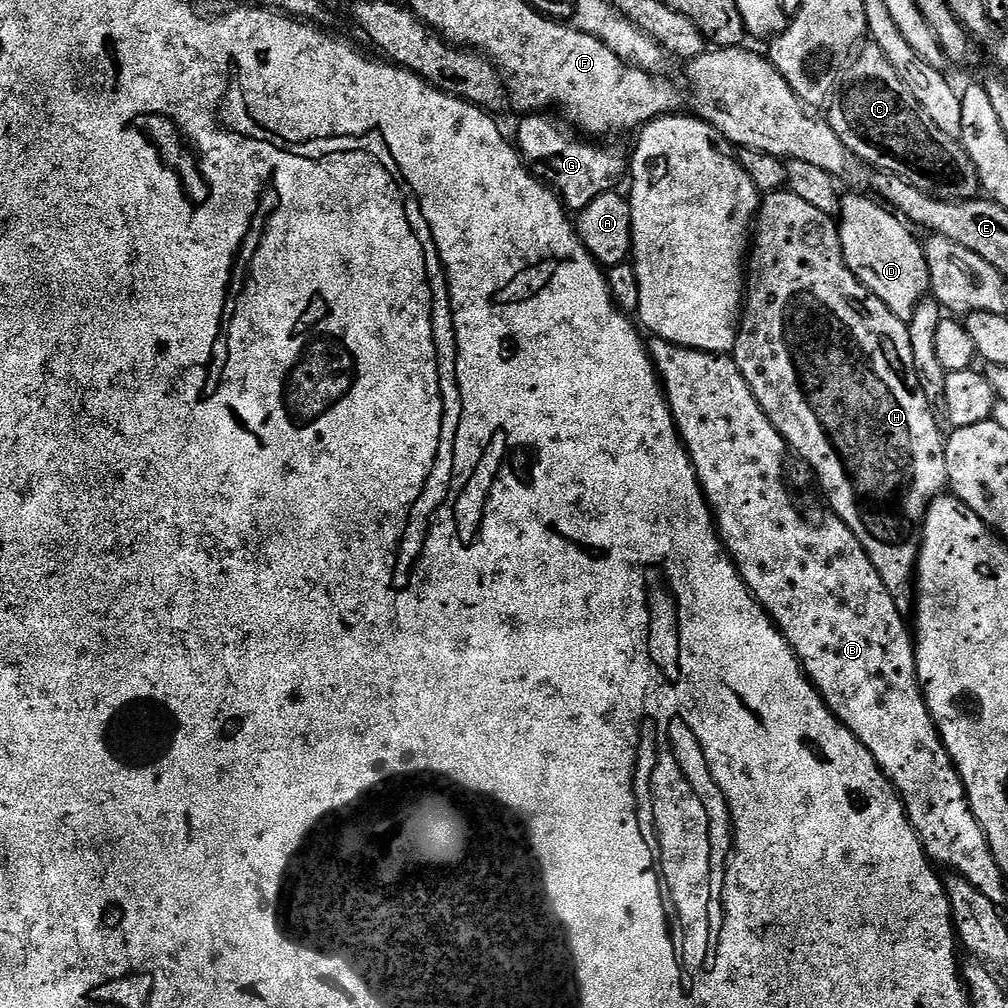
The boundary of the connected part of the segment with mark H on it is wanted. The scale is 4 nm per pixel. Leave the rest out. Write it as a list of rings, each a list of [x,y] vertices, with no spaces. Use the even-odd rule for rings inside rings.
[[[769,192],[760,201],[754,221],[754,239],[751,241],[750,255],[746,260],[746,295],[740,326],[736,329],[734,359],[738,370],[742,370],[742,378],[746,378],[758,406],[768,415],[778,434],[782,434],[785,445],[791,451],[793,448],[796,451],[795,455],[809,465],[818,484],[820,480],[820,488],[832,507],[829,509],[839,520],[846,522],[854,538],[862,542],[870,562],[874,562],[874,570],[878,570],[882,582],[886,584],[886,590],[890,590],[890,594],[898,602],[911,601],[914,596],[916,559],[920,557],[920,538],[924,534],[924,515],[928,513],[929,503],[948,488],[944,453],[946,436],[943,431],[940,433],[941,421],[932,411],[930,402],[922,390],[922,382],[918,382],[918,374],[914,371],[914,350],[910,350],[907,323],[890,314],[886,302],[882,302],[848,269],[842,254],[837,221],[822,214],[822,210],[808,205],[793,192]]]

